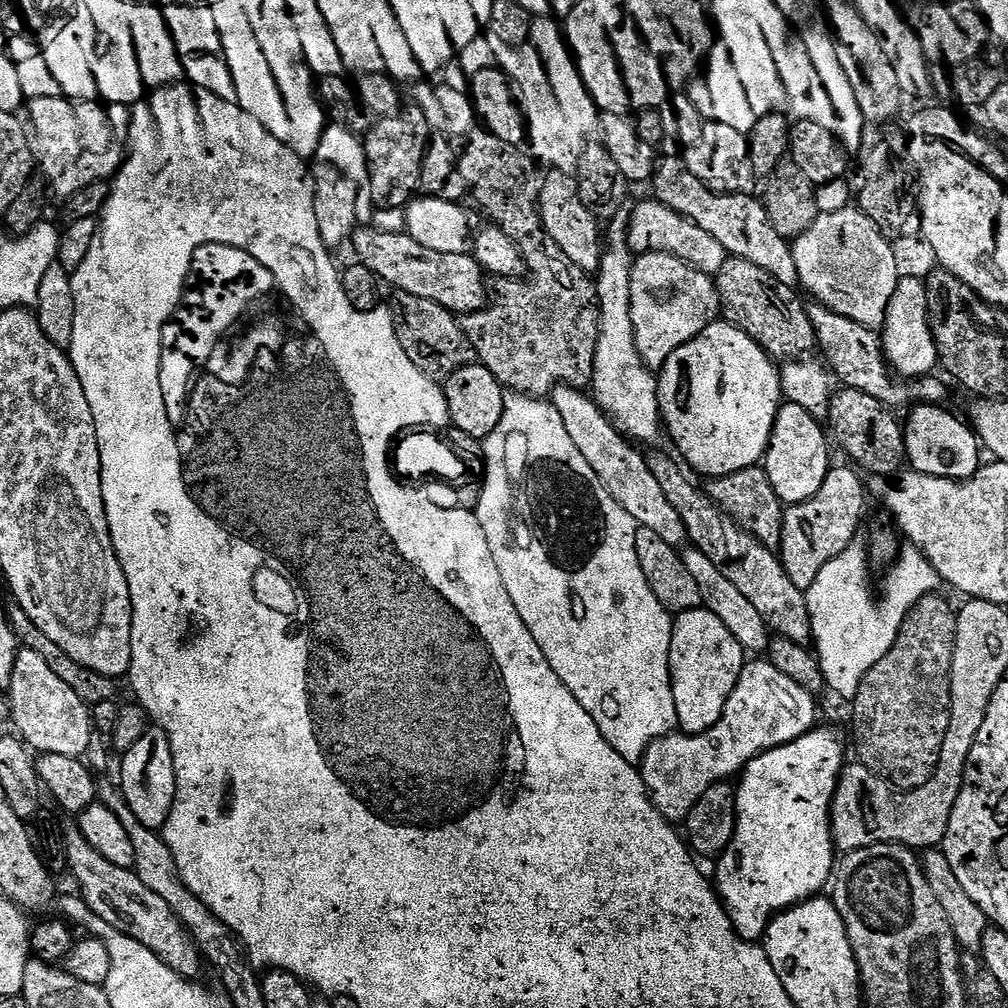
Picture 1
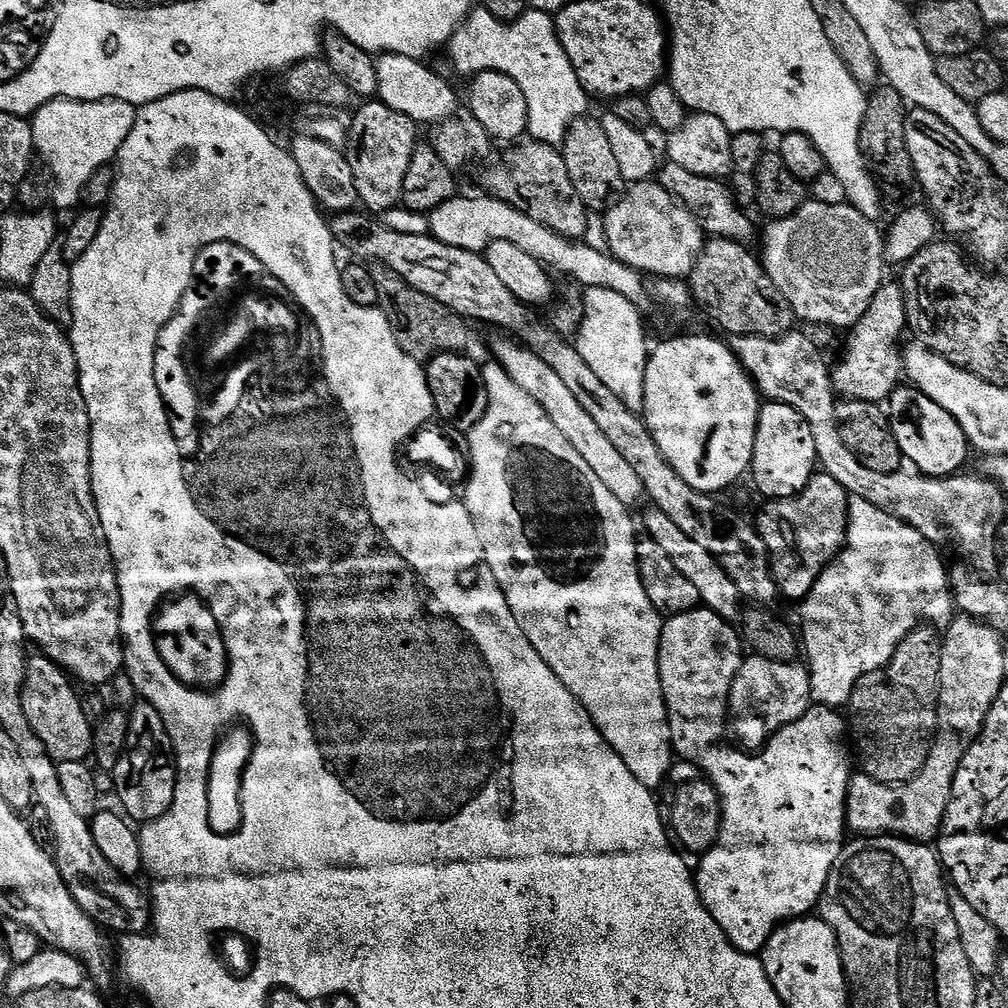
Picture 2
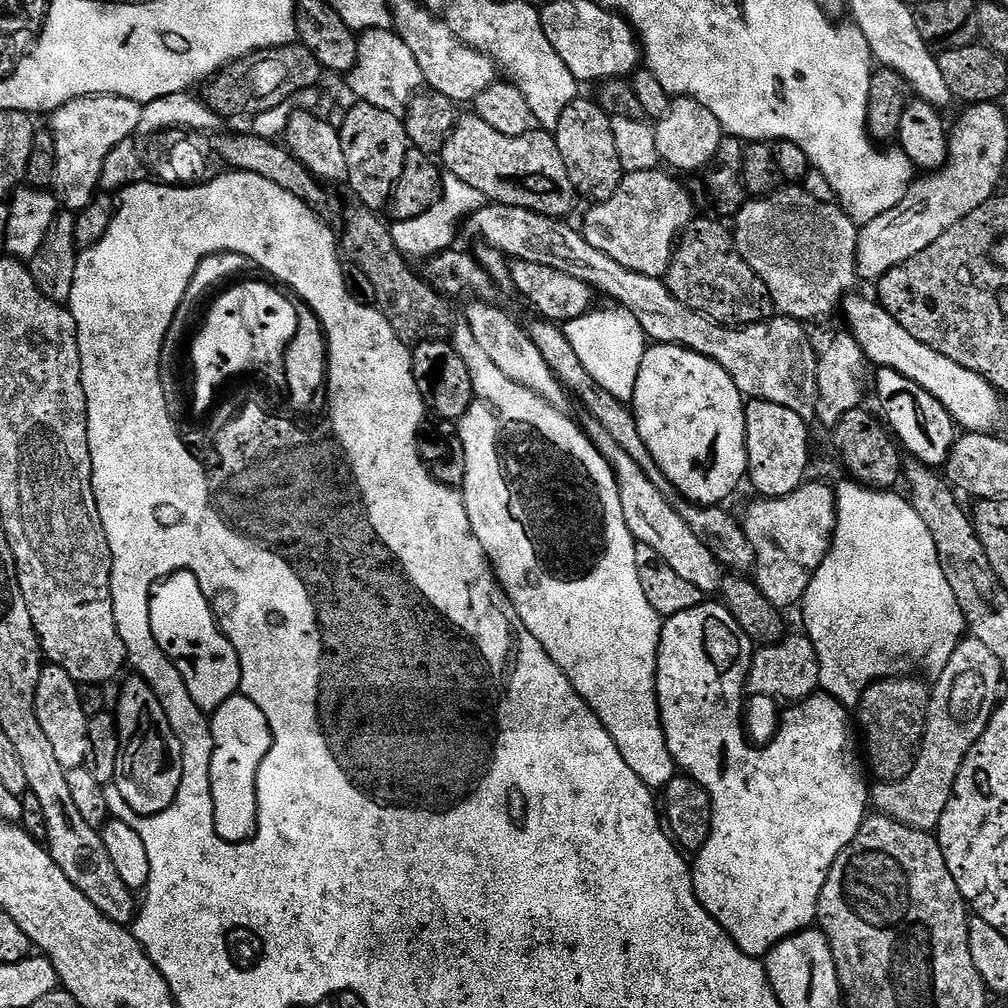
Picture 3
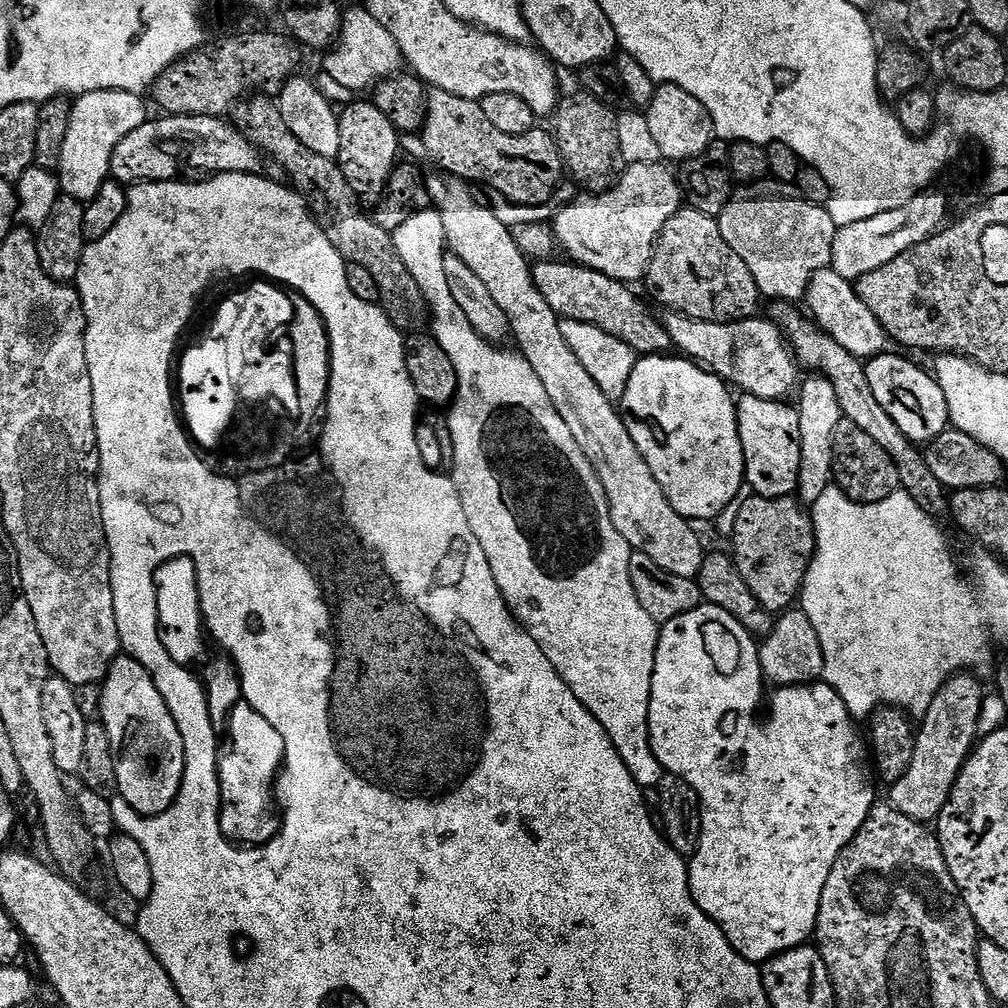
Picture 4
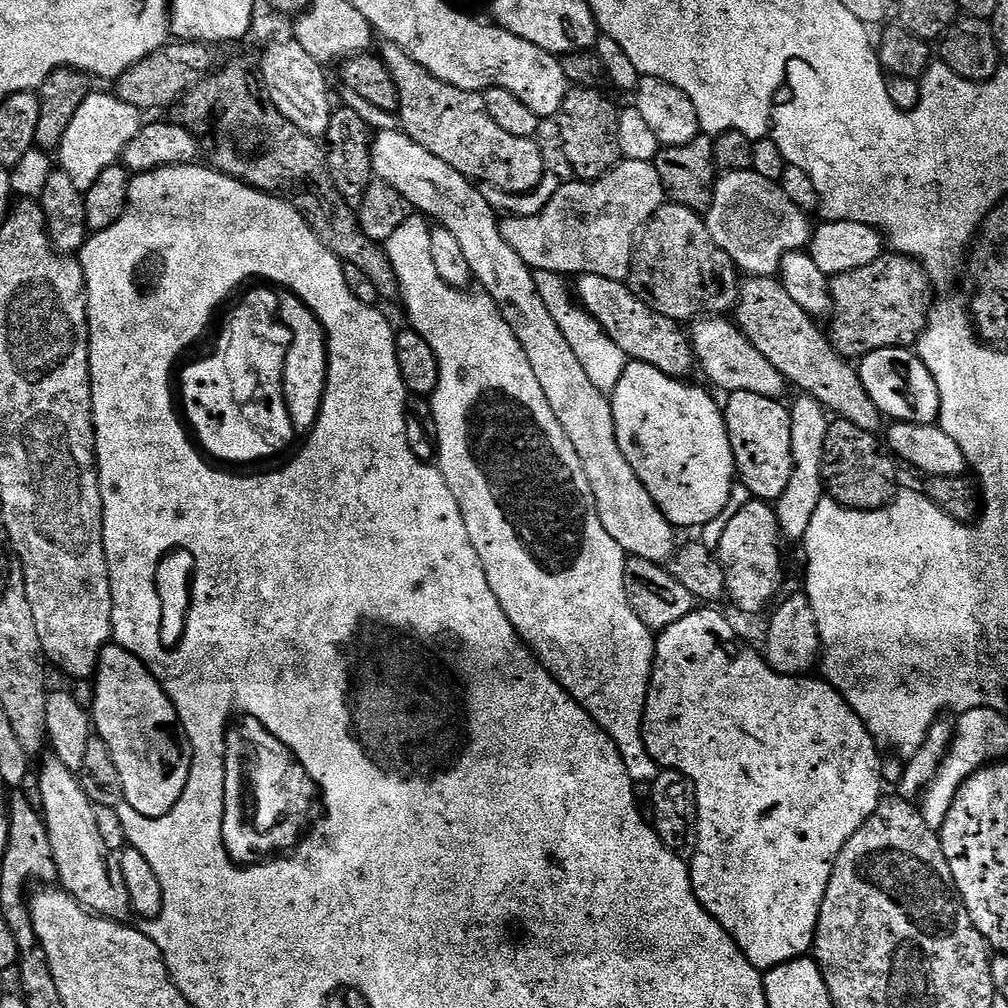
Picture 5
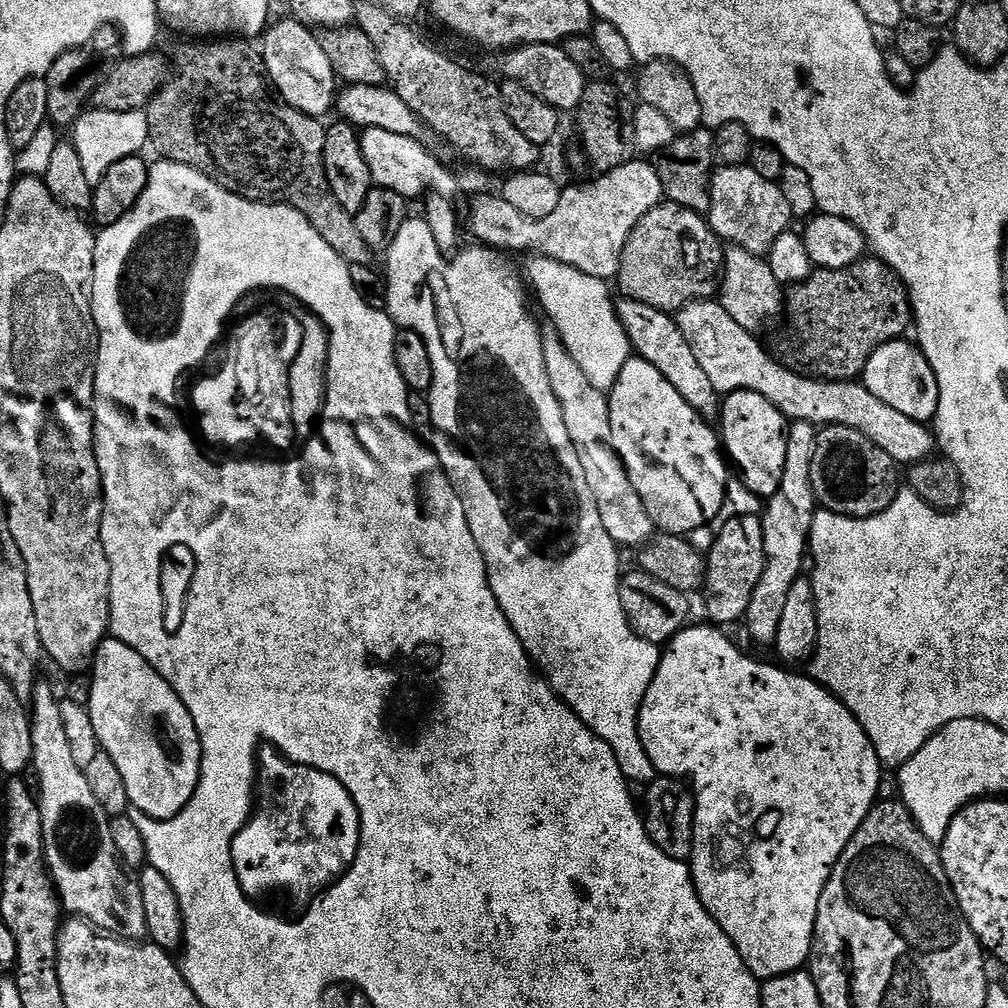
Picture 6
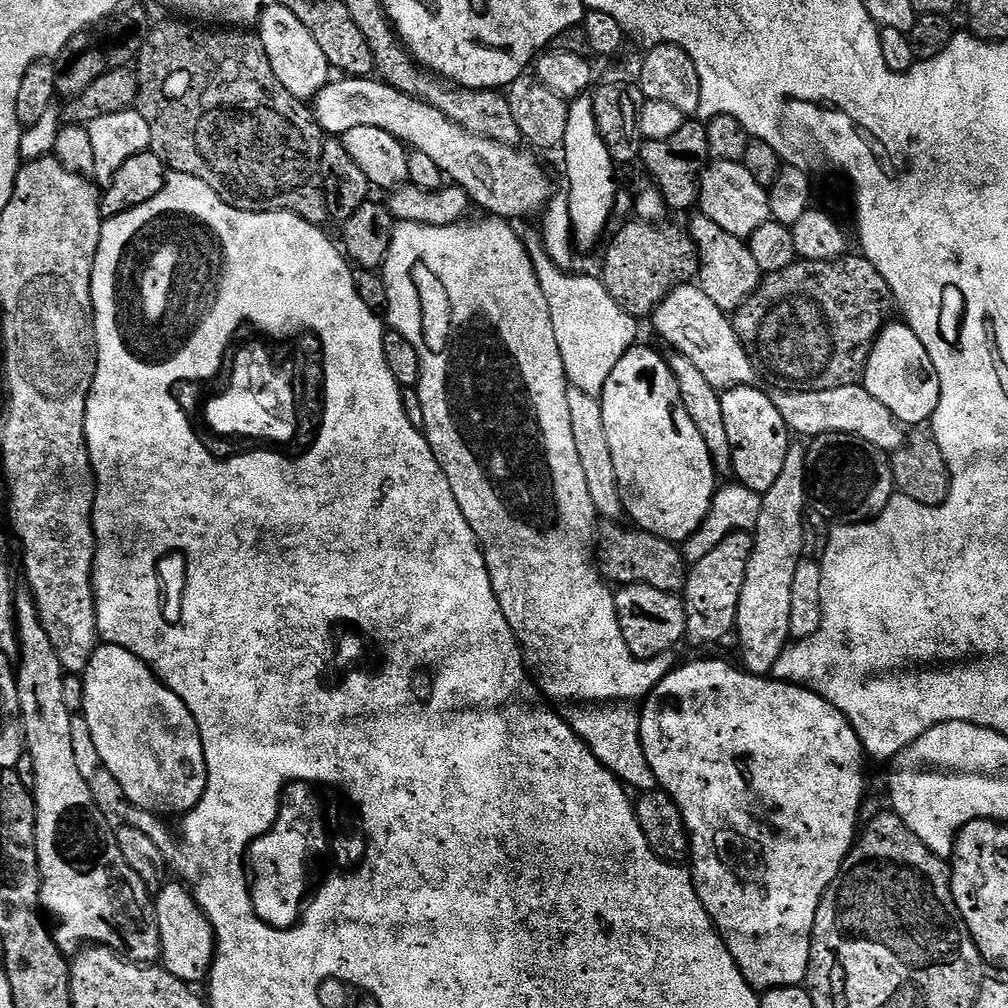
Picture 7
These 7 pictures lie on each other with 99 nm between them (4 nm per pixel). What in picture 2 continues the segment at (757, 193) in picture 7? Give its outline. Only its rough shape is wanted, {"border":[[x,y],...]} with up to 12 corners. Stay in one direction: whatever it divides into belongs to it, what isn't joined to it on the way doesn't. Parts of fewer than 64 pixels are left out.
{"border":[[845,202],[771,221],[762,263],[797,321],[851,330],[886,282]]}

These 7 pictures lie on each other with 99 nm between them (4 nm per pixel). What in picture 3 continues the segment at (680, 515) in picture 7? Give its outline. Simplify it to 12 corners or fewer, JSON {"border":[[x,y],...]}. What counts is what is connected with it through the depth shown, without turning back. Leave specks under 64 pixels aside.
{"border":[[653,343],[630,411],[673,489],[745,479],[745,397],[710,358]]}

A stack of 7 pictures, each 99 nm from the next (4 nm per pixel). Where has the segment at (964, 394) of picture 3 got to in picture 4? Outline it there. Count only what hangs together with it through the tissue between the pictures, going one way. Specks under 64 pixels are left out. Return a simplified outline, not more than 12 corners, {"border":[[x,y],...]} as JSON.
{"border":[[831,266],[810,282],[807,311],[842,350],[867,362],[887,332],[853,281]]}

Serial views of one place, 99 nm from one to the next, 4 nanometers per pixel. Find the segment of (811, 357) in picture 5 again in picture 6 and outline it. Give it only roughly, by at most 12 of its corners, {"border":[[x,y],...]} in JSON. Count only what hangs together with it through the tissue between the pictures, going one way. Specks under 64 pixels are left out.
{"border":[[725,247],[718,303],[748,332],[781,319],[764,256]]}

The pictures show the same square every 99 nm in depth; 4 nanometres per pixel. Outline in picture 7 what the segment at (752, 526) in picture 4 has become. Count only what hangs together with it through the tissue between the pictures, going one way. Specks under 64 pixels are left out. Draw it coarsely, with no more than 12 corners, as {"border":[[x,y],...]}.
{"border":[[732,532],[684,581],[686,636],[733,635],[752,532]]}

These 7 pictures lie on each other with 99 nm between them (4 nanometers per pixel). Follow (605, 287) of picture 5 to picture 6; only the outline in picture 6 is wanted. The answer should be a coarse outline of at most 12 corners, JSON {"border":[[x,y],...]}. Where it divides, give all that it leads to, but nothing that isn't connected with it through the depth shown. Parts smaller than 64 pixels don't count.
{"border":[[620,298],[616,314],[650,362],[702,419],[721,393],[669,313]]}

